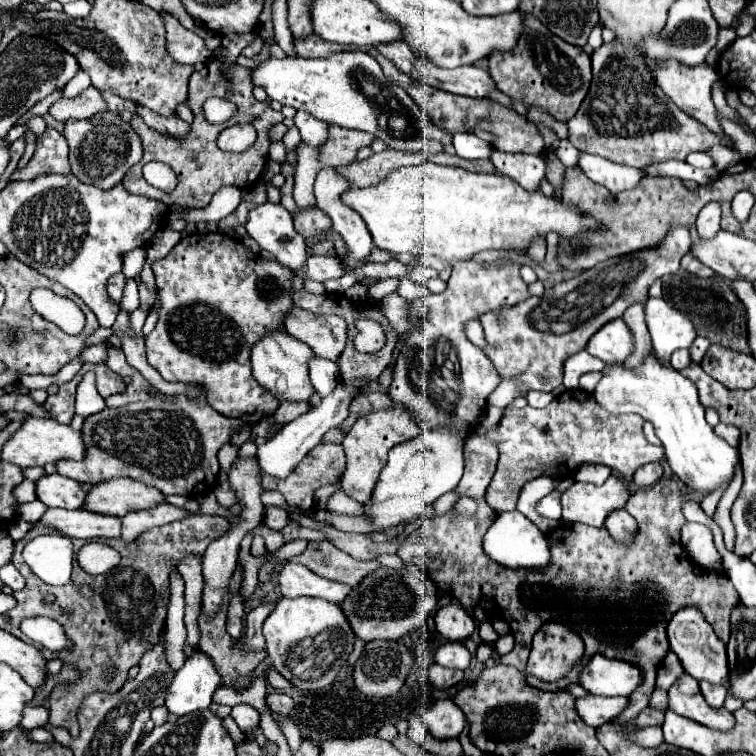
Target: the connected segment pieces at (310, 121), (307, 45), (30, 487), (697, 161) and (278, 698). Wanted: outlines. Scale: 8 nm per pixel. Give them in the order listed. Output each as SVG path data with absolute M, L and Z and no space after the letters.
M296 112L294 122L296 122L296 128L302 134L302 142L306 142L310 146L320 146L326 140L328 124L322 122L322 120L316 120L312 114Z
M312 34L304 40L294 40L294 46L296 46L298 56L304 56L304 58L320 58L320 56L334 54L334 44L320 40L316 34Z
M22 480L16 488L14 488L14 496L16 500L22 504L22 502L32 502L36 500L36 494L34 494L34 482L32 480Z
M694 152L686 158L686 162L692 164L692 166L700 166L700 168L710 168L712 166L712 160L706 152Z
M272 692L270 696L266 696L266 706L270 708L272 714L286 718L290 714L290 710L294 708L294 700L290 696L286 696L284 692Z

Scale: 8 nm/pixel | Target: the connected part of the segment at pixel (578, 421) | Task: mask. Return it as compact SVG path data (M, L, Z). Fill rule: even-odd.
M564 390L546 408L512 408L504 410L498 430L492 432L492 440L498 442L500 460L498 470L486 490L486 502L494 512L516 510L520 488L538 476L570 478L582 464L606 464L616 470L628 484L632 474L648 464L658 462L664 456L662 446L652 446L642 432L644 420L636 414L612 416L604 412L596 398L584 390Z

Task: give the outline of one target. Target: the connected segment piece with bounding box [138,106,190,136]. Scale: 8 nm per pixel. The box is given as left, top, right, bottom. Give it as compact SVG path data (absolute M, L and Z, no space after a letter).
M138 106L138 114L142 116L142 120L150 128L154 128L156 132L160 132L164 136L188 136L190 126L184 120L180 120L178 116L164 118L164 116L160 116L160 114L156 114L156 112L148 110L148 108L142 108L142 106Z

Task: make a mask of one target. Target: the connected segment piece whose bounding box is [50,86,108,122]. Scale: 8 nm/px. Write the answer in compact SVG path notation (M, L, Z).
M90 86L88 90L84 90L78 98L60 98L56 104L50 106L50 112L56 120L90 120L94 114L98 112L106 112L108 106L106 106L106 100L102 98L102 94Z

